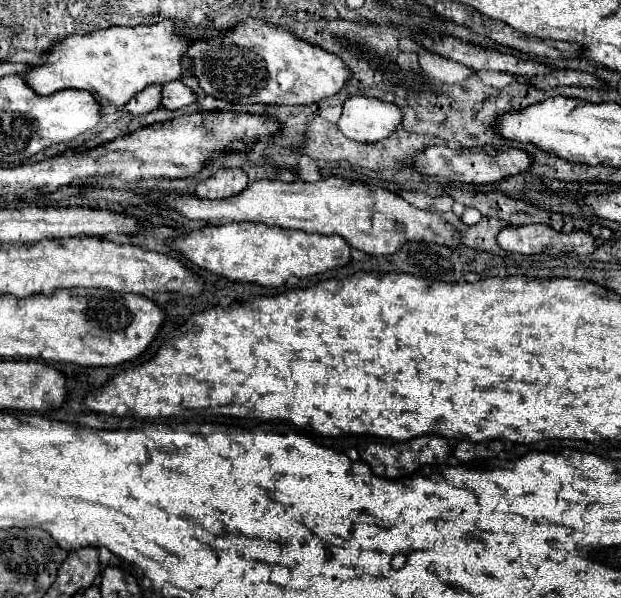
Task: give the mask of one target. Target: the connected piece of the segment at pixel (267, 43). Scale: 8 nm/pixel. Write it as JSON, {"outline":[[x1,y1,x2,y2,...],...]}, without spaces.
{"outline":[[248,18,226,34,194,40,188,56,192,58,191,73,201,89,230,104,314,104,338,94,352,78,350,68,336,54,328,54,298,40,288,30,256,18]]}

